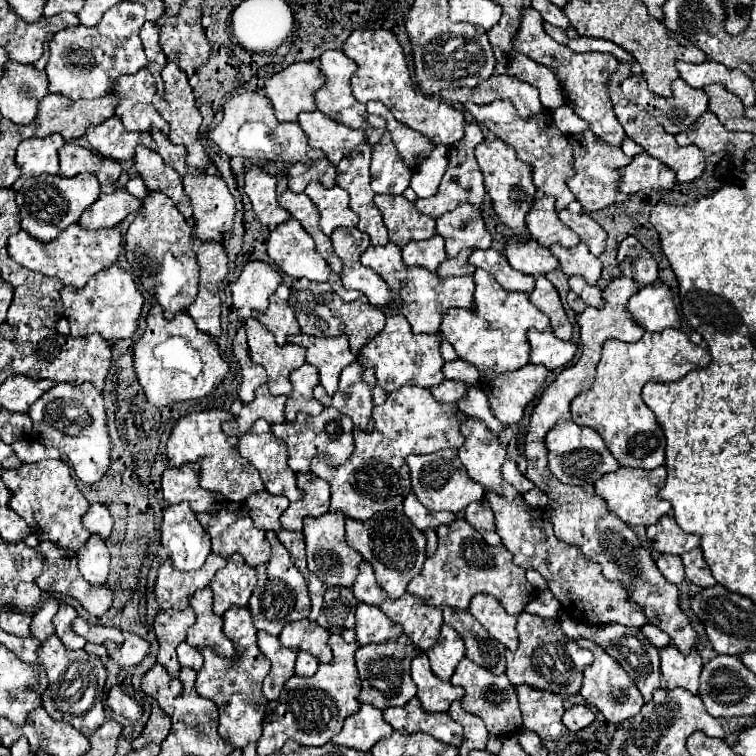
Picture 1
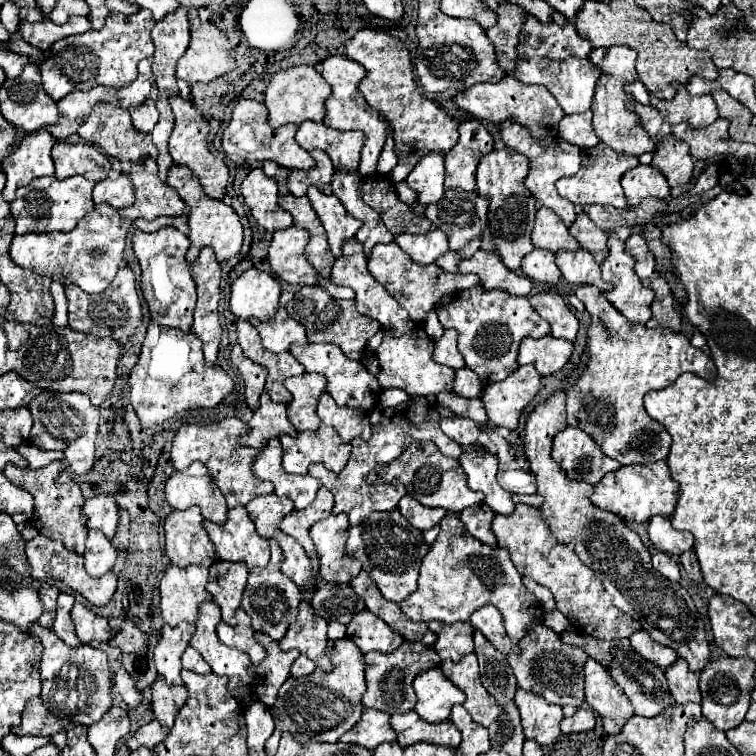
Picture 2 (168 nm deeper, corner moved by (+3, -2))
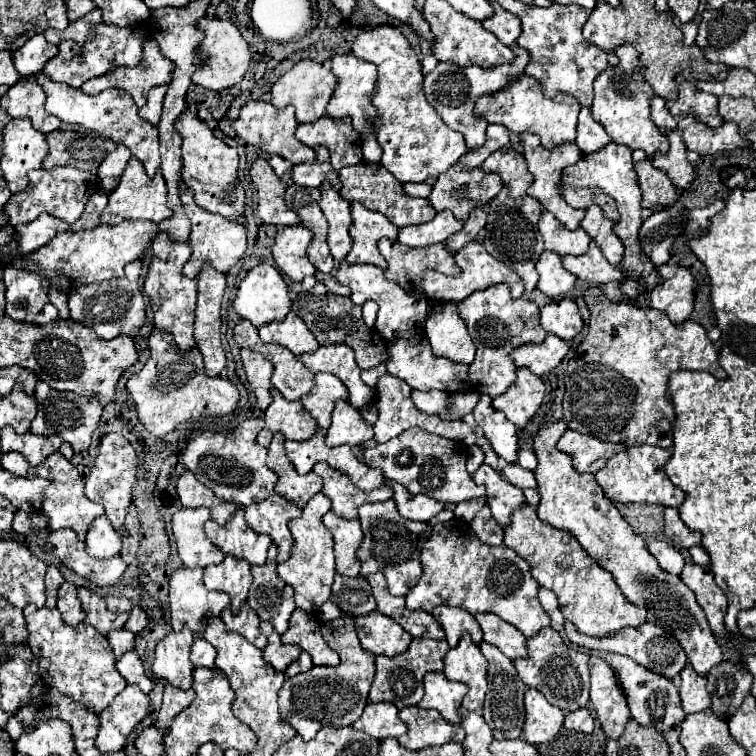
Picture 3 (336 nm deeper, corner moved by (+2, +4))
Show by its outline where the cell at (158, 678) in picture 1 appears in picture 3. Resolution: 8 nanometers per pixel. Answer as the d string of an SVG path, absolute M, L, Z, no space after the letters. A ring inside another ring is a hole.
M166 684L164 686L164 702L162 702L162 708L156 716L156 726L160 728L170 728L172 726L172 720L178 712L182 712L186 706L190 706L194 700L194 692L192 688L190 690L180 690L172 684Z

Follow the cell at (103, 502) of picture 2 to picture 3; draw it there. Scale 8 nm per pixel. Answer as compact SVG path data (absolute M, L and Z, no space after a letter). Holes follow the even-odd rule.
M106 434L100 442L100 452L96 456L96 464L90 472L90 476L86 478L86 488L84 494L92 500L104 506L106 510L106 518L110 520L110 524L120 530L124 524L124 516L126 510L130 506L130 492L132 492L132 484L136 480L136 452L132 448L132 444L120 436L120 434Z

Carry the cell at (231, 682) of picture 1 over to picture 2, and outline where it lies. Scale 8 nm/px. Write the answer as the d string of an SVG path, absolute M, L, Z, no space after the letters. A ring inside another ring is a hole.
M241 608L237 610L235 618L237 618L237 626L229 626L225 622L219 622L217 636L223 644L239 648L241 652L249 654L253 666L257 666L265 658L265 648L259 642L255 642L255 638L253 638L255 630L251 628L251 618Z

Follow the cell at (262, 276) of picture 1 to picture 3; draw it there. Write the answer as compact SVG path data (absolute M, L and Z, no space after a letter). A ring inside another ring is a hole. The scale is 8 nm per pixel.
M270 264L254 266L240 282L234 310L254 326L282 320L290 312L288 286L282 274Z

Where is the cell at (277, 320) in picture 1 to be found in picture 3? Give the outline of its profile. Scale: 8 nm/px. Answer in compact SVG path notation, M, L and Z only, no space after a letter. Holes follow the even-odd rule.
M292 312L280 322L276 320L276 322L260 326L258 332L260 332L262 342L280 344L280 346L288 348L296 356L300 356L304 352L312 352L312 350L316 350L320 346L316 342L316 338L312 336L312 332L302 322L302 318L292 314Z

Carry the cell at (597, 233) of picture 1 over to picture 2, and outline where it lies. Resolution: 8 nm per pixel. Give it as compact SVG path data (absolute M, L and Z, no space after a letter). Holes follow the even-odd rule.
M579 214L575 224L569 228L571 236L575 236L579 240L579 244L583 248L587 248L595 260L601 264L605 258L605 252L607 252L607 232L601 230L599 226L595 226L587 214Z

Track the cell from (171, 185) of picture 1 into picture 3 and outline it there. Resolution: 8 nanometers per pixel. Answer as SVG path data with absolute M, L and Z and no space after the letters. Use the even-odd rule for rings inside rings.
M130 158L128 166L120 178L118 188L108 196L108 206L102 212L102 222L104 224L120 224L122 220L134 220L134 218L142 218L142 220L152 220L152 222L162 222L166 218L172 216L172 210L166 206L166 184L160 172L154 174L154 178L150 178L142 166L142 162L138 158Z

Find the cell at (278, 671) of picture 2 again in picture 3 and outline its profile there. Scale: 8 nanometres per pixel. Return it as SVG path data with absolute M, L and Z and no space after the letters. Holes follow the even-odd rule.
M260 622L260 632L268 638L268 646L264 648L264 660L276 672L284 672L288 668L288 664L300 656L302 648L296 646L296 644L294 646L282 644L280 642L280 634L276 634L272 624L268 624L268 622Z

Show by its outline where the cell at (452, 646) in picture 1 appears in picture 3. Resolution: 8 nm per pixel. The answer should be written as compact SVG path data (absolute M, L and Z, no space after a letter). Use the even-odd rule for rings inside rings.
M436 606L436 610L432 610L432 616L444 628L446 642L450 644L450 648L456 646L456 642L460 640L462 634L470 634L474 644L482 642L480 626L478 626L478 622L476 622L476 618L472 614L468 614L464 610L450 608L450 606Z

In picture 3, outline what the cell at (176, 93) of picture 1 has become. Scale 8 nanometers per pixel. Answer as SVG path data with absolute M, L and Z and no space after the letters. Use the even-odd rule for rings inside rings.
M182 112L174 128L182 138L182 180L194 190L194 200L208 212L218 212L230 220L238 220L244 214L244 190L238 188L238 154L234 148L216 140L206 122L194 112Z

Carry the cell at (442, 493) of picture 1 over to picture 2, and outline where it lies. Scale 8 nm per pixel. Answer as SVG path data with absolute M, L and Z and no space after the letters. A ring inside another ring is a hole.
M427 440L423 444L409 444L399 458L391 460L379 470L379 476L385 484L399 480L405 486L407 494L419 500L423 506L439 506L449 512L461 512L473 504L483 502L483 492L473 492L471 488L467 488L467 478L459 460L443 456L435 448L435 444Z

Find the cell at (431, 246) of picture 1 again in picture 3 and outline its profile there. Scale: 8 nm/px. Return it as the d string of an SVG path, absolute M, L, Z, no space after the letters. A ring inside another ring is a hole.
M444 210L444 212L438 212L436 218L426 222L426 224L400 228L398 242L406 244L410 248L426 248L426 246L440 244L440 242L448 240L462 226L464 226L464 222L456 220L454 214L448 214L448 210Z

